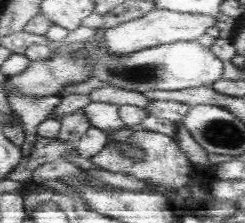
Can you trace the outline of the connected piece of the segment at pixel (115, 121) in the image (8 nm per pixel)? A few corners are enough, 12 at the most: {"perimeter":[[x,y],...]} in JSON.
{"perimeter":[[90,102],[82,117],[109,136],[144,130],[128,125],[114,104]]}

